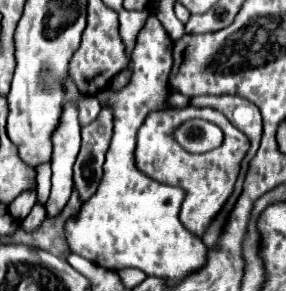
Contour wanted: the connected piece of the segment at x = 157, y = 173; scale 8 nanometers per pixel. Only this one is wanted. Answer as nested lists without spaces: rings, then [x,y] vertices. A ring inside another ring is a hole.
[[[188,104],[184,108],[150,112],[138,132],[138,168],[140,168],[140,172],[146,172],[148,176],[152,176],[152,179],[158,182],[170,184],[170,186],[180,186],[188,192],[186,200],[182,204],[182,210],[180,210],[180,220],[182,220],[184,228],[188,228],[194,236],[202,236],[234,190],[234,184],[236,184],[236,178],[240,172],[240,164],[250,148],[250,144],[244,142],[244,138],[246,136],[240,130],[236,130],[226,120],[226,116],[214,108],[196,108],[196,106]],[[190,118],[206,118],[212,124],[220,126],[224,132],[222,146],[212,152],[206,152],[206,154],[192,154],[182,150],[176,144],[176,140],[172,138],[172,132],[178,124],[182,124]],[[140,138],[144,138],[144,142],[142,142],[144,146],[140,144]]]

